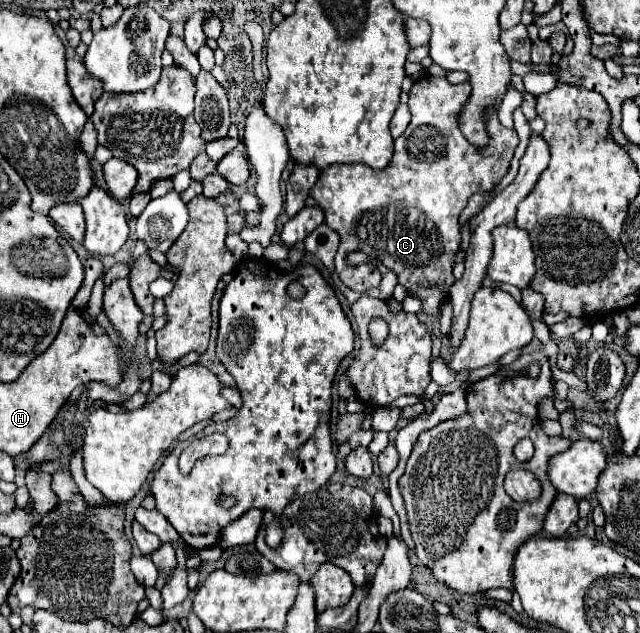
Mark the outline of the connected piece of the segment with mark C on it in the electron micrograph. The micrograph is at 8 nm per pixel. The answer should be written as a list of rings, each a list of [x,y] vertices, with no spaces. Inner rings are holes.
[[[424,75],[420,77],[412,89],[408,107],[412,113],[412,121],[408,129],[396,139],[394,159],[384,171],[374,171],[362,163],[350,165],[332,165],[324,169],[318,177],[318,183],[312,189],[312,197],[322,207],[326,225],[340,235],[340,247],[336,253],[336,273],[340,275],[342,283],[350,287],[348,267],[344,257],[350,251],[364,251],[370,257],[380,259],[388,269],[398,275],[398,283],[416,299],[422,301],[422,311],[430,317],[440,317],[440,307],[448,299],[450,285],[454,285],[454,257],[460,251],[460,225],[458,217],[462,209],[468,205],[468,199],[474,193],[492,191],[500,179],[506,175],[514,149],[518,145],[518,135],[514,129],[506,129],[496,115],[494,107],[486,109],[486,131],[490,135],[490,143],[486,147],[472,145],[458,127],[458,117],[468,97],[472,93],[470,83],[452,85],[444,77]],[[390,209],[418,209],[418,213],[390,213]]]

